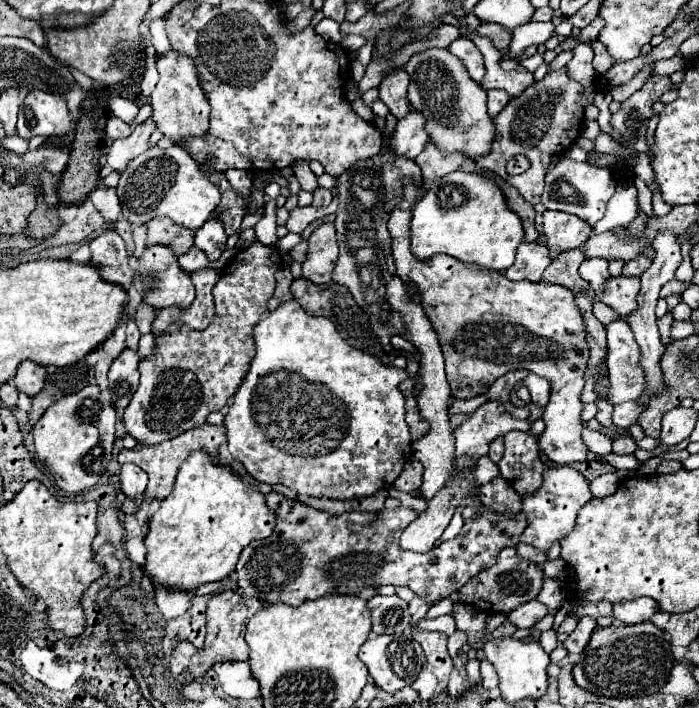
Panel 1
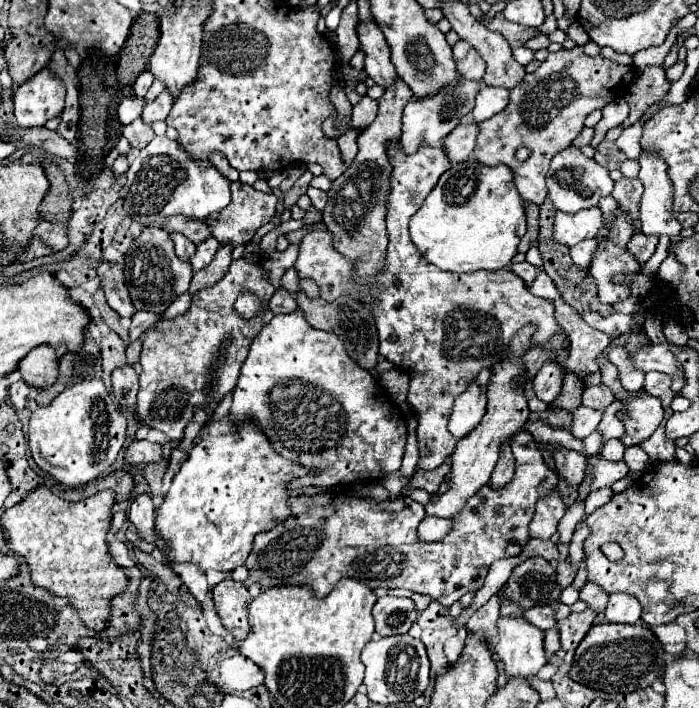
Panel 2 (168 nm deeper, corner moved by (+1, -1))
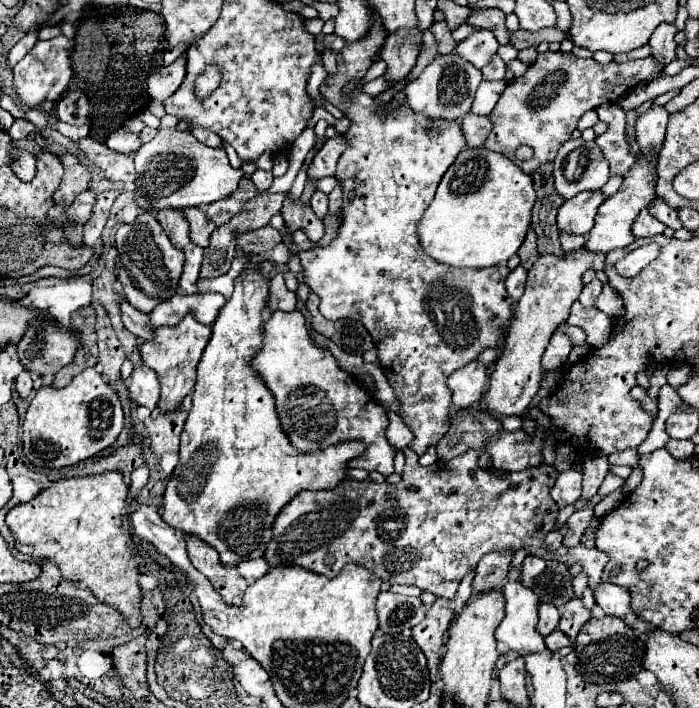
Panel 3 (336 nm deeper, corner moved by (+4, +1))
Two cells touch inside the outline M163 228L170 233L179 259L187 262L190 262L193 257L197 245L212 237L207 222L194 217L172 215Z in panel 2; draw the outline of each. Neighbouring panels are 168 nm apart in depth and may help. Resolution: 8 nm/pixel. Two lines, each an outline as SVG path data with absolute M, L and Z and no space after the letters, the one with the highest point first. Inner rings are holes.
M172 215L163 228L169 233L182 233L195 243L195 246L212 237L207 222L203 219L194 219L194 217Z
M170 233L172 244L174 244L175 253L182 261L190 262L193 257L197 246L192 243L189 238L185 237L182 233Z

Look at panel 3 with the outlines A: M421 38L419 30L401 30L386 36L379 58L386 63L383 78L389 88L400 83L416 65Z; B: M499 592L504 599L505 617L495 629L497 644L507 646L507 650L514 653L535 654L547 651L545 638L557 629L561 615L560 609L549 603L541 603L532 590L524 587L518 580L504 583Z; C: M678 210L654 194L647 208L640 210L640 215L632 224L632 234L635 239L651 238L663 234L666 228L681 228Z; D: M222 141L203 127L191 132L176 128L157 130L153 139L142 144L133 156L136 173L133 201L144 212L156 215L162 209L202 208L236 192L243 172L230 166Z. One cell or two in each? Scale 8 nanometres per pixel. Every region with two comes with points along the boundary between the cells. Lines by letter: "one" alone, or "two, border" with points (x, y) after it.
A: one
B: two, border (541, 603), (537, 607), (538, 618), (535, 629), (545, 637)
C: two, border (647, 208), (653, 216), (667, 227)
D: two, border (191, 132), (199, 142), (214, 148), (223, 149)

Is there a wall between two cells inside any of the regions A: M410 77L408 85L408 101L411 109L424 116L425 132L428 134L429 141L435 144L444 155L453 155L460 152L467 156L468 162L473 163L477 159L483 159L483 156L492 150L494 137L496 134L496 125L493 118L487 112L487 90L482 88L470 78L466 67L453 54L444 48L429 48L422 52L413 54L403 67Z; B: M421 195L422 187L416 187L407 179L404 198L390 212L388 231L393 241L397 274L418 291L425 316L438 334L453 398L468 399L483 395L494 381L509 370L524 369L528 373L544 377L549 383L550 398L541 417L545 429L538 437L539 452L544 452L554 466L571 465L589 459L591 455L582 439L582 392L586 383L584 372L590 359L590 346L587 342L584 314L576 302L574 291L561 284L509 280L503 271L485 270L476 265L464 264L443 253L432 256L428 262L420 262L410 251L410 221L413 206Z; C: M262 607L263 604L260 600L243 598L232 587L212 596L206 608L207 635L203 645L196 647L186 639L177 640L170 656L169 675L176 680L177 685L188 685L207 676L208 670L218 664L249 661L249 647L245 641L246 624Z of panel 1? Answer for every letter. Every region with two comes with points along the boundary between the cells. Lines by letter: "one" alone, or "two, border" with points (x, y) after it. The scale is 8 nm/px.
A: one
B: one
C: one

